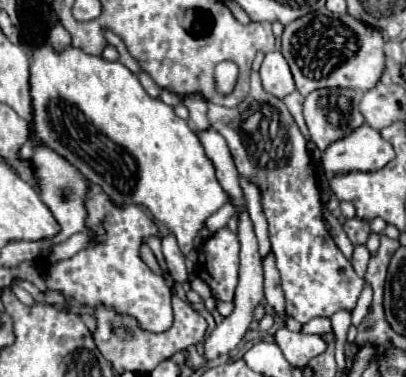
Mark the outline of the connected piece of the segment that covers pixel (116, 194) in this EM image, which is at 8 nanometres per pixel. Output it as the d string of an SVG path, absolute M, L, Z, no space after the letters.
M45 44L33 52L31 62L31 98L33 98L33 136L19 150L21 160L33 156L35 144L43 144L63 158L67 158L79 172L91 182L99 184L111 202L115 204L141 204L157 222L163 222L177 238L181 252L187 256L193 250L193 238L205 220L215 214L231 198L221 188L215 166L207 158L201 140L187 120L175 116L173 108L159 98L151 98L137 76L129 72L121 62L107 62L99 56L89 56L73 46L63 52L55 52L51 44Z

